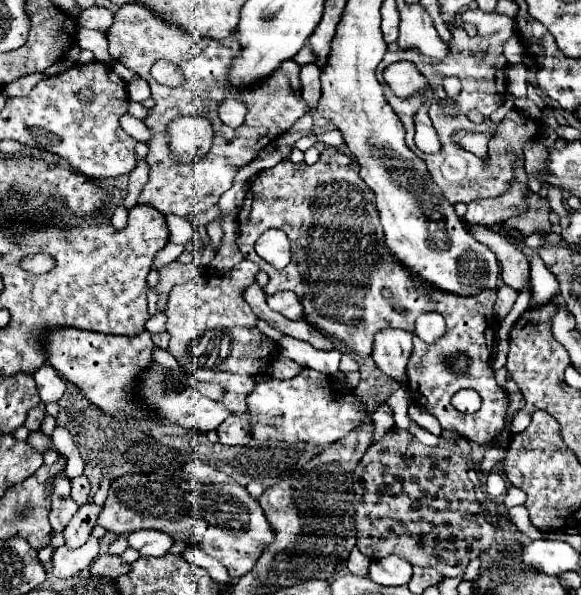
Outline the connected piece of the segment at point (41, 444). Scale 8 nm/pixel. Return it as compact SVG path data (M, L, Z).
M30 432L28 444L40 453L44 453L48 448L52 448L52 440L46 438L46 436L40 434L40 432Z

